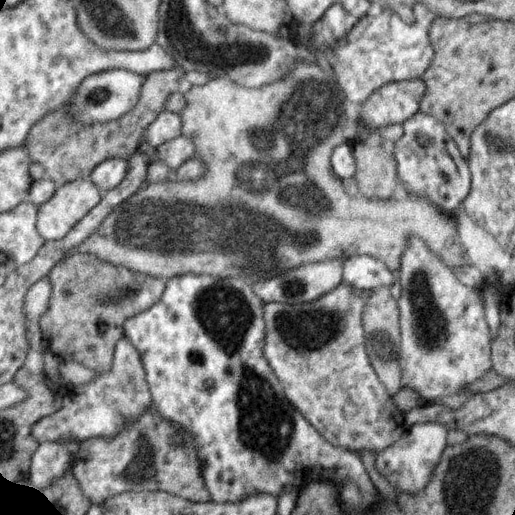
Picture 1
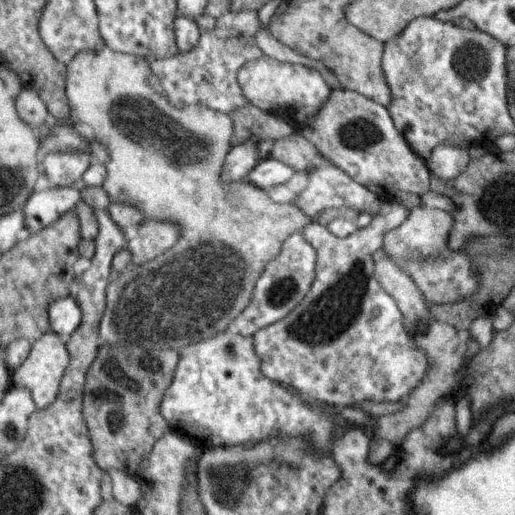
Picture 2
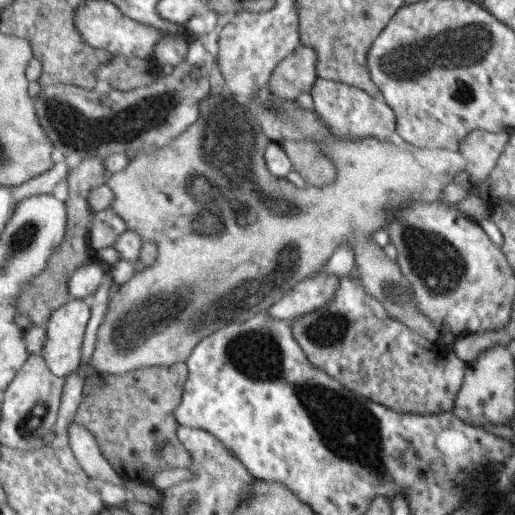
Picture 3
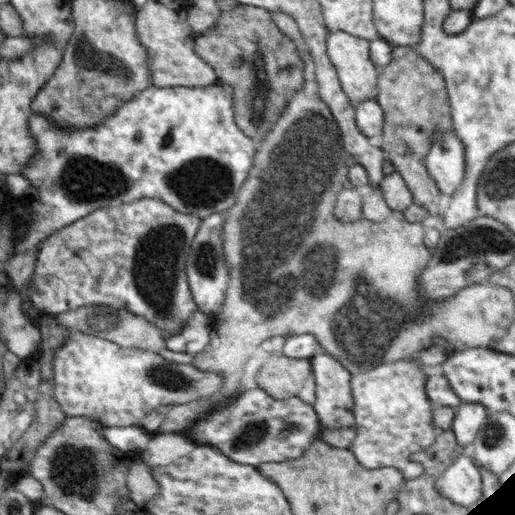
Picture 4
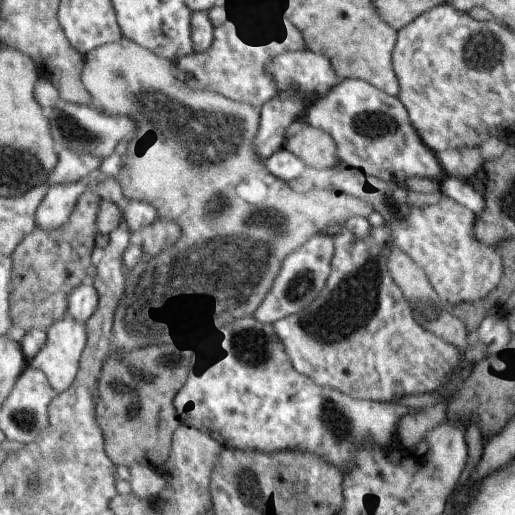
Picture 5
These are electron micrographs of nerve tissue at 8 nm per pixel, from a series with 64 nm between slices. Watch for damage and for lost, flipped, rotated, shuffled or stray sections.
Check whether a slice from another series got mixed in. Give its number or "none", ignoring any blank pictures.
none

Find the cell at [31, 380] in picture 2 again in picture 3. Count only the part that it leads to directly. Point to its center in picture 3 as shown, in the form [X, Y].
[65, 333]

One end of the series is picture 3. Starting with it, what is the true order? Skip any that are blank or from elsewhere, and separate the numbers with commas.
3, 1, 4, 5, 2

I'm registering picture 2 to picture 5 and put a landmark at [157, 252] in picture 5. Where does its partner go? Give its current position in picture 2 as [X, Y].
[140, 262]

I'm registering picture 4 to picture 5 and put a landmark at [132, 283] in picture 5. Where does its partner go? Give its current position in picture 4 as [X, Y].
[340, 159]

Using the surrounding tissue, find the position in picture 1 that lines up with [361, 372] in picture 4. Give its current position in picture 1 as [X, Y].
[347, 96]

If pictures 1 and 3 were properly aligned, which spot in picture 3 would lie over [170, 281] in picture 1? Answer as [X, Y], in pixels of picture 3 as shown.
[191, 352]

